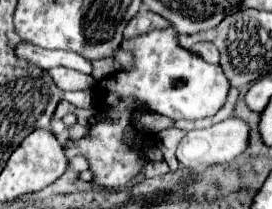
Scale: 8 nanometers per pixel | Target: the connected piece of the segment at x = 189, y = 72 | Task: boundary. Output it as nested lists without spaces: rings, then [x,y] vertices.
[[[168,28],[168,30],[154,30],[154,32],[148,32],[148,34],[142,34],[138,38],[132,38],[132,40],[124,40],[122,42],[122,48],[124,50],[130,50],[136,58],[136,66],[128,72],[116,72],[112,78],[108,80],[102,80],[100,86],[98,86],[98,94],[104,96],[104,104],[102,104],[102,110],[106,112],[106,120],[92,126],[90,130],[90,136],[88,138],[82,138],[82,140],[74,140],[74,142],[64,142],[64,148],[78,148],[80,154],[88,156],[90,160],[90,170],[94,172],[94,182],[100,184],[100,186],[106,186],[106,188],[120,188],[120,186],[126,186],[138,172],[140,168],[146,164],[146,160],[140,156],[140,140],[142,136],[136,136],[134,140],[126,140],[124,138],[124,132],[128,128],[132,128],[132,108],[134,104],[142,104],[162,116],[170,116],[172,120],[178,120],[178,118],[188,118],[188,120],[196,120],[196,118],[208,118],[208,116],[214,116],[226,102],[228,98],[228,92],[230,92],[230,82],[228,78],[224,76],[220,64],[208,64],[204,62],[202,58],[198,58],[196,54],[184,50],[178,40],[176,40],[176,30],[174,28]]]

